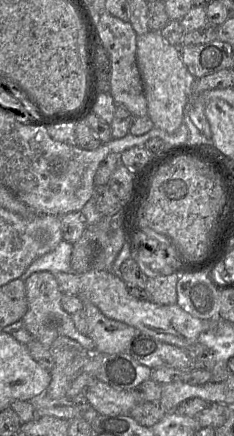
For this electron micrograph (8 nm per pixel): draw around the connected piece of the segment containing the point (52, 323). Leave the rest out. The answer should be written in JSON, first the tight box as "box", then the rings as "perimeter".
{"box":[22,271,96,354],"perimeter":[[[40,271],[33,273],[25,282],[27,312],[22,318],[22,322],[27,331],[32,335],[33,340],[38,341],[43,346],[50,348],[56,338],[60,336],[69,337],[78,342],[91,354],[96,352],[93,341],[84,334],[79,333],[68,314],[61,306],[61,292],[53,273]]]}

